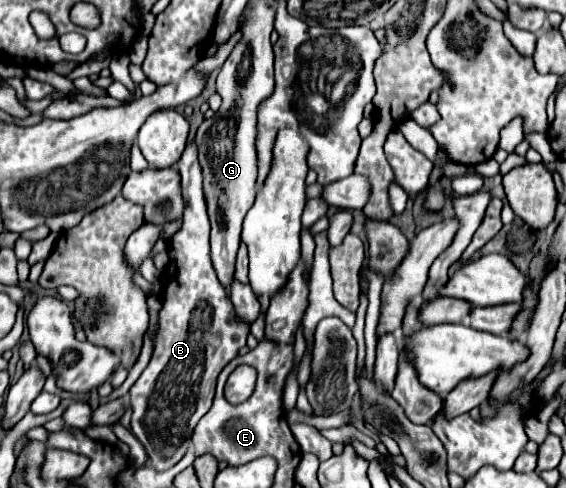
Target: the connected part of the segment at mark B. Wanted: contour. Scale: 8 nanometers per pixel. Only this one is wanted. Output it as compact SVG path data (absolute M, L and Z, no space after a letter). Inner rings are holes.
M194 138L188 142L178 162L178 172L182 174L182 196L186 200L184 220L180 230L168 240L170 262L162 274L162 308L158 312L158 328L152 340L152 358L148 362L148 368L130 388L130 406L134 408L132 432L146 448L148 456L152 458L152 468L158 472L164 472L182 460L190 446L190 436L198 424L198 418L202 418L210 410L218 374L238 354L238 350L246 346L246 336L250 334L250 328L236 318L234 306L226 296L226 290L218 282L210 260L210 222L206 214L206 202L202 192L202 168L198 164L198 148Z

